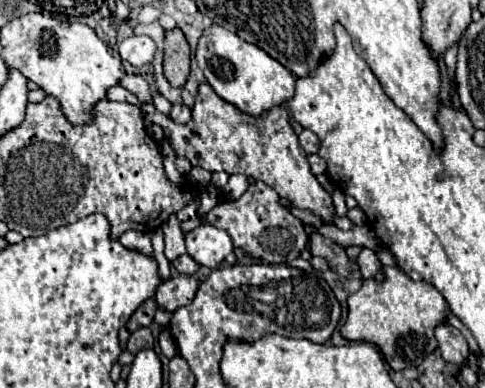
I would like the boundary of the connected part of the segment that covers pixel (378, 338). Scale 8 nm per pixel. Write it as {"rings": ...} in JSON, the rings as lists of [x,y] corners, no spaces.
{"rings":[[[383,267],[387,279],[375,283],[365,279],[361,289],[349,295],[347,321],[341,327],[341,335],[349,341],[367,341],[381,349],[385,361],[393,371],[403,371],[407,367],[417,367],[427,355],[437,349],[433,329],[445,323],[449,307],[441,293],[423,281],[413,281],[399,267]]]}

